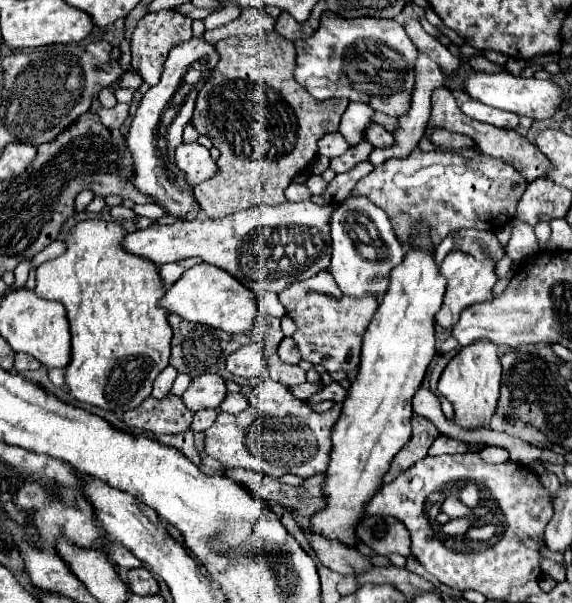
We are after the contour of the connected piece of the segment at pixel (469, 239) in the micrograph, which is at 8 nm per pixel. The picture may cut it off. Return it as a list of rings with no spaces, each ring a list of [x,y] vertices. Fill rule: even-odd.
[[[462,229],[462,231],[450,233],[450,237],[446,237],[436,249],[436,263],[440,265],[442,259],[454,249],[462,249],[472,257],[494,257],[494,259],[502,257],[500,241],[494,235],[490,237],[488,231]]]

